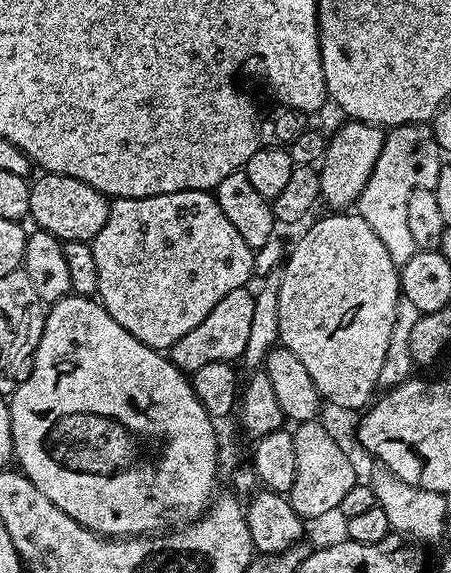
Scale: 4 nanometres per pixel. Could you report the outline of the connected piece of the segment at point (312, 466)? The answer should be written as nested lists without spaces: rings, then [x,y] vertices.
[[[319,420],[302,421],[295,426],[294,455],[298,471],[294,475],[294,487],[286,494],[294,511],[303,519],[324,517],[327,513],[335,514],[342,499],[350,487],[358,484],[356,469],[348,458],[348,453],[332,438],[332,433]]]

